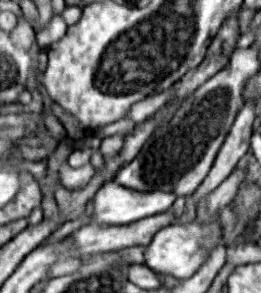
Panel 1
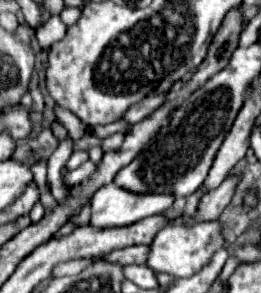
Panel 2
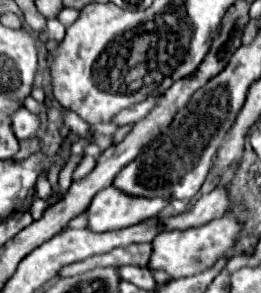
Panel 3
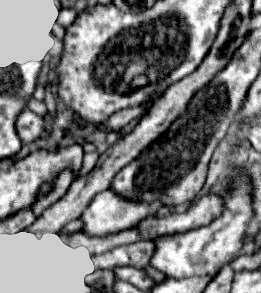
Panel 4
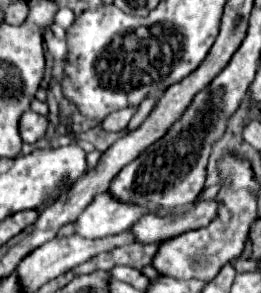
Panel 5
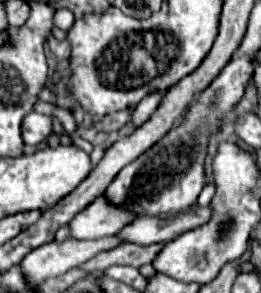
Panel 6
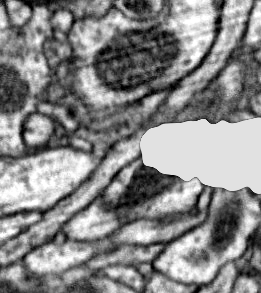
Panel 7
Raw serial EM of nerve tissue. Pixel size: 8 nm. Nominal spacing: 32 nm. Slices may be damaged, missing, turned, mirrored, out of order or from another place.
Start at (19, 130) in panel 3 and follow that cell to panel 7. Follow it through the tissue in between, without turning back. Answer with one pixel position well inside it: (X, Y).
(41, 128)

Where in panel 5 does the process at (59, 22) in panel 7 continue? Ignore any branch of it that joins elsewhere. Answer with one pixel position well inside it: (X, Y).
(64, 19)

